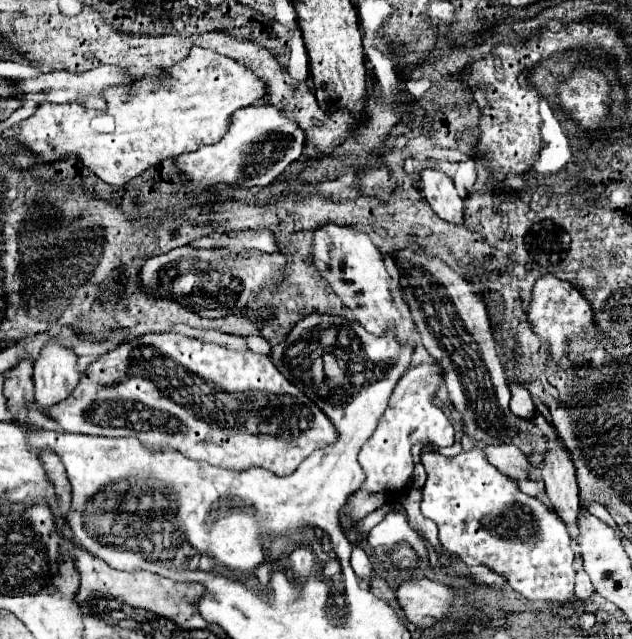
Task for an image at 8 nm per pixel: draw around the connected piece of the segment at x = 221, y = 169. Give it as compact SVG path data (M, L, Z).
M249 105L233 113L231 127L221 141L205 145L193 153L179 155L175 167L179 169L181 179L193 183L191 193L203 195L205 191L217 185L229 185L239 189L265 187L273 183L289 163L293 163L305 145L303 131L287 119L277 107L271 105Z

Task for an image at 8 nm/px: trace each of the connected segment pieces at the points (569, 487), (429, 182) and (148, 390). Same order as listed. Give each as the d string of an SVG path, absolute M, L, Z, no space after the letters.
M547 421L547 425L549 431L543 435L547 449L541 465L545 495L555 513L563 519L563 523L567 527L575 527L579 513L579 487L575 481L575 465L553 423Z
M437 169L421 171L421 195L431 205L431 209L445 219L447 223L461 225L463 223L463 201L453 185L453 181Z
M177 333L141 335L131 341L121 343L115 351L99 357L95 363L91 363L87 373L81 377L81 381L79 381L77 389L71 393L71 397L61 401L53 409L49 409L49 417L55 419L69 433L101 435L101 437L137 437L147 447L175 447L183 455L187 455L189 459L195 459L195 461L207 461L211 465L233 469L233 471L243 471L253 465L253 467L263 467L267 471L273 471L277 476L291 475L307 455L311 455L315 449L329 447L337 439L337 431L335 431L333 423L325 417L325 413L313 401L309 401L293 383L289 383L277 371L277 367L273 365L273 361L269 357L257 355L251 351L245 351L245 353L231 351L231 349L225 349L225 347L219 347L213 343L203 343L193 337L185 337L185 335L177 335Z

